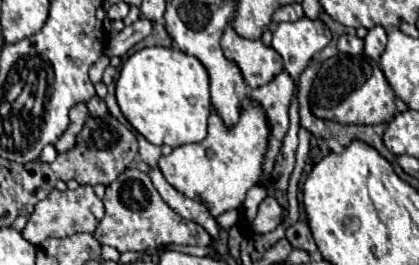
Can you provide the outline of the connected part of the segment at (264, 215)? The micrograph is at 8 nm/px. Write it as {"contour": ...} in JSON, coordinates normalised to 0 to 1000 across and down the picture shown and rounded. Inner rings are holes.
{"contour":[[[637,740],[613,800],[613,823],[599,845],[599,875],[604,883],[632,883],[661,860],[661,845],[671,838],[675,815],[675,785],[661,770],[661,755],[652,740]]]}

